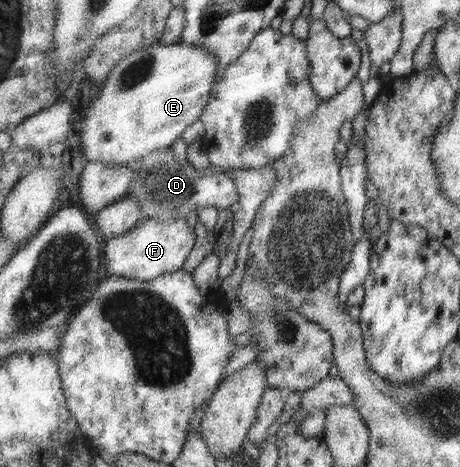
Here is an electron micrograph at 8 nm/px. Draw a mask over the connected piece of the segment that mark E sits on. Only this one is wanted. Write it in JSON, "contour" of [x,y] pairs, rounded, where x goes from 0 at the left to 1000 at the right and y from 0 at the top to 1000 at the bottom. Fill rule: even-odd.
{"contour":[[[337,92],[326,101],[287,111],[246,150],[230,180],[185,236],[183,255],[172,255],[176,321],[189,343],[172,381],[172,426],[187,454],[202,463],[241,435],[261,430],[278,418],[291,385],[293,351],[337,325],[363,325],[370,313],[396,296],[422,261],[443,244],[443,231],[463,208],[463,193],[483,148],[474,139],[470,113],[430,96]]]}

